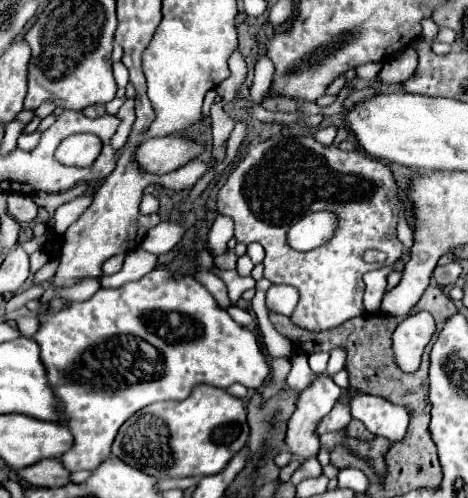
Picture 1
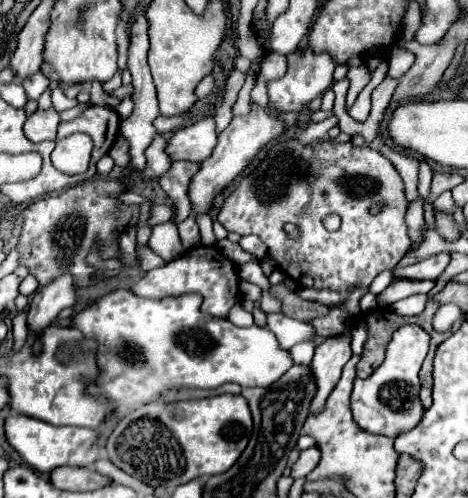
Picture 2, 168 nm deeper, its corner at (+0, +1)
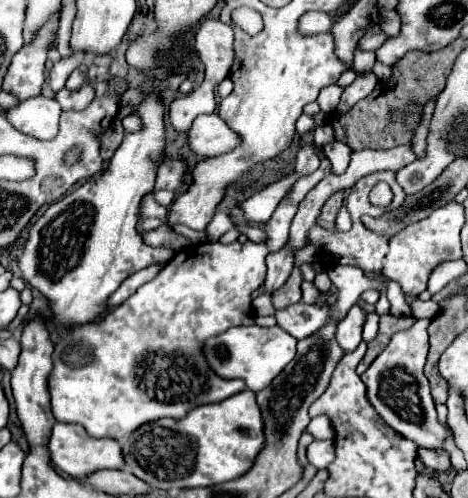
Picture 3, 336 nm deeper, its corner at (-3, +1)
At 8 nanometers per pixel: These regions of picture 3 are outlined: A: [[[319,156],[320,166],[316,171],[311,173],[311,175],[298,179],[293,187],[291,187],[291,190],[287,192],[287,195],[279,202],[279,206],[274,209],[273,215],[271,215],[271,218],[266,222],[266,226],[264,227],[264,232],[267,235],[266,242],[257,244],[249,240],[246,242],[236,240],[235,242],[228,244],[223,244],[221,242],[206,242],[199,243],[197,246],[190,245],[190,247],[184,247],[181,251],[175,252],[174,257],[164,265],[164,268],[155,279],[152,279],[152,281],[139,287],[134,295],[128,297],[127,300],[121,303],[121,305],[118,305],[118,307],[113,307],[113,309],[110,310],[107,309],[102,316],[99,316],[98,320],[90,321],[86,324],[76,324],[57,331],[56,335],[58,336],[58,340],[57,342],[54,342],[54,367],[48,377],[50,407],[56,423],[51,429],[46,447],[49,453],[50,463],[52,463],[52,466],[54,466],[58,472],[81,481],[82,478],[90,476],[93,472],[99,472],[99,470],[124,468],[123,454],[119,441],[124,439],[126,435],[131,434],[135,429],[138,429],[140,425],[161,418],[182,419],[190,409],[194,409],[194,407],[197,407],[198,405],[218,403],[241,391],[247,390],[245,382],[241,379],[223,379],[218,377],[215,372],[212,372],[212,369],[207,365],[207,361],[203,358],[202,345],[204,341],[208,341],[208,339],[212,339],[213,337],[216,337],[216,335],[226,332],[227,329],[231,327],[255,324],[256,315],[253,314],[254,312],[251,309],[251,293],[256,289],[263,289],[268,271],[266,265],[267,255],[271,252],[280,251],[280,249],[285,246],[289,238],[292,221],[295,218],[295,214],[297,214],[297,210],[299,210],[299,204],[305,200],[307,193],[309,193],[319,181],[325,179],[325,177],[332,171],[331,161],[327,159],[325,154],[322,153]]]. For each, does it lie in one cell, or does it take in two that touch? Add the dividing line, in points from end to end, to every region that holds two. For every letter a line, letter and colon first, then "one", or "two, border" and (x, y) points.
A: two, border (56, 422), (78, 423), (92, 436), (110, 437), (118, 441)

